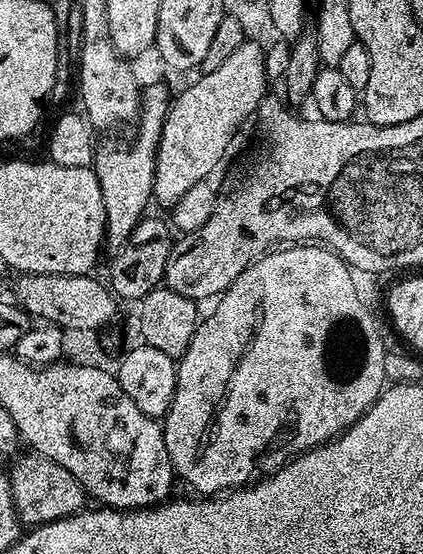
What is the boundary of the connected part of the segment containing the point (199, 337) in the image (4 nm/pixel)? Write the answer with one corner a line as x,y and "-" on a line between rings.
287,245
282,249
272,249
255,263
250,263
245,273
241,273
241,277
237,277
237,281
233,281
233,285
218,296
211,316
208,319
207,316
200,318
193,341
189,341
189,349
177,360
177,385
173,401
161,420
165,449
169,449
169,461
175,467
176,476
182,482
184,479
189,486
196,487
200,496
215,497
278,471
295,456
342,435
378,401
388,382
384,366
388,348
383,346
383,335
370,309
359,300
354,277
352,268
326,245

